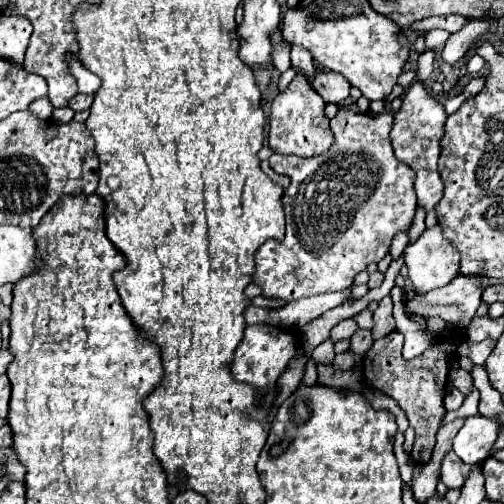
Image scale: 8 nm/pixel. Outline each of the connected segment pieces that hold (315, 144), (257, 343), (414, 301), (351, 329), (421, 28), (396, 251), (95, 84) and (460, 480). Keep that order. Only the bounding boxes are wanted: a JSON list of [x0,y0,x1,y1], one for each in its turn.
[[268,78,332,156],[232,326,298,392],[406,276,482,328],[330,320,356,342],[410,14,467,33],[390,232,408,260],[70,58,100,94],[440,452,470,488]]

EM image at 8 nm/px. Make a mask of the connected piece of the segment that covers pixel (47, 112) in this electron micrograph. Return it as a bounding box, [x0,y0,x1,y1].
[30,96,54,120]

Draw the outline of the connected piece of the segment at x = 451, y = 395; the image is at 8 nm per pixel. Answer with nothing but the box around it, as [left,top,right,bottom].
[444,388,465,411]

